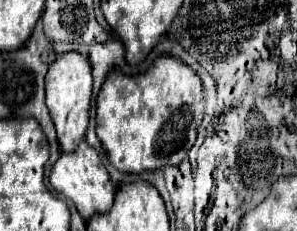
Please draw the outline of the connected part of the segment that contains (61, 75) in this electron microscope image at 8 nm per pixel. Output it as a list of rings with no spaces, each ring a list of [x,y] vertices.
[[[69,51],[57,55],[57,59],[49,65],[47,77],[45,77],[45,93],[47,93],[47,109],[49,115],[55,123],[57,139],[63,151],[75,149],[79,141],[85,135],[87,123],[89,123],[89,105],[91,105],[91,87],[93,87],[93,77],[91,77],[91,63],[85,55]]]

